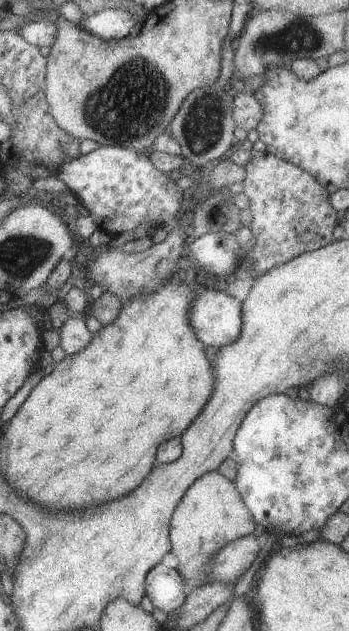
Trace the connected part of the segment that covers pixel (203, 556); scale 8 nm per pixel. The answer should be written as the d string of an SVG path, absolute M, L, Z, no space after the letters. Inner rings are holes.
M218 470L206 472L193 480L192 485L184 491L169 521L170 553L178 562L174 569L184 581L198 581L199 586L206 584L206 567L212 555L216 555L232 540L250 535L255 527L252 515L240 499L234 483Z

